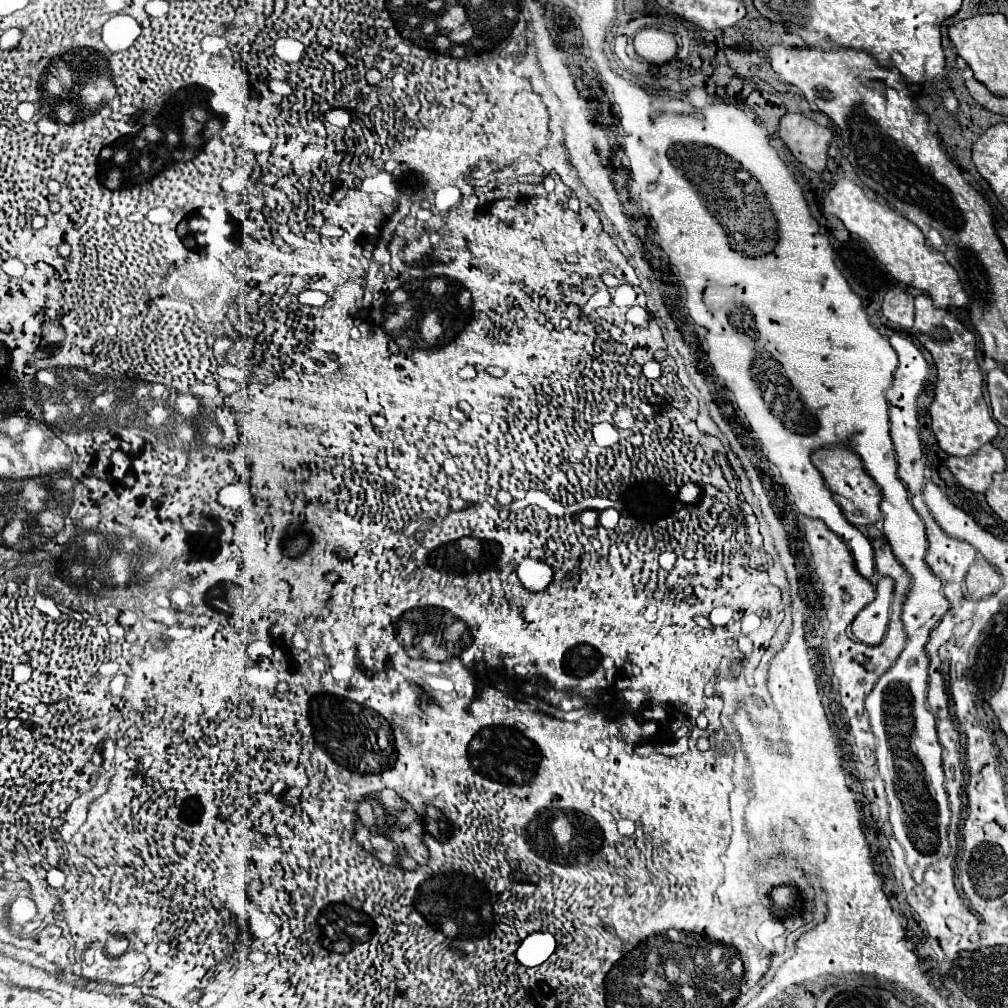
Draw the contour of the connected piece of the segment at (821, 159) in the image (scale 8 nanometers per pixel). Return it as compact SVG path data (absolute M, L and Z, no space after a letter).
M785 113L781 117L779 137L799 163L813 171L825 169L827 149L833 137L827 127L817 125L801 113Z

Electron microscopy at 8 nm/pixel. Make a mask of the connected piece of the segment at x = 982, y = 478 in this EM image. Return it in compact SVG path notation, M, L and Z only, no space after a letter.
M985 443L967 457L947 457L945 463L955 479L973 493L985 493L993 481L993 475L1005 469L1003 453L991 443Z

